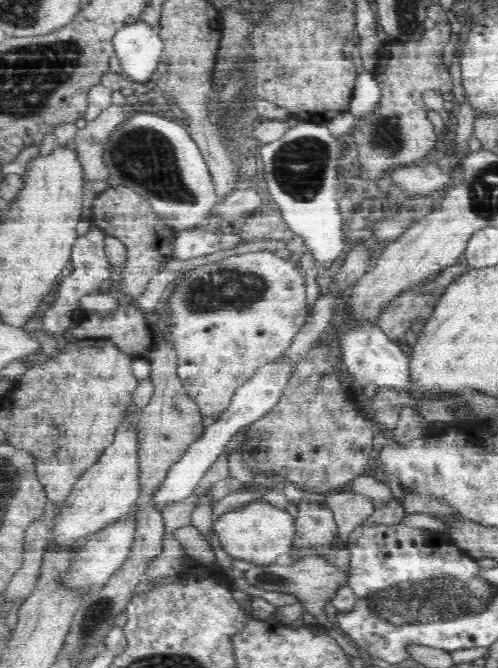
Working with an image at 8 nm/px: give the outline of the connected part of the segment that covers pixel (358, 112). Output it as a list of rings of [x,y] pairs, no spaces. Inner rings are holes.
[[[362,71],[357,74],[353,95],[349,102],[349,111],[356,117],[366,117],[367,113],[376,108],[381,91],[375,79],[375,73]]]

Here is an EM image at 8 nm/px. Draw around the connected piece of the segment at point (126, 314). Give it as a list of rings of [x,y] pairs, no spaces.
[[[126,304],[126,307],[116,308],[107,317],[100,317],[100,314],[94,310],[85,310],[81,314],[82,318],[78,324],[70,328],[73,340],[95,340],[95,338],[109,340],[122,352],[132,357],[144,357],[148,351],[152,350],[148,314],[140,310],[138,306]]]

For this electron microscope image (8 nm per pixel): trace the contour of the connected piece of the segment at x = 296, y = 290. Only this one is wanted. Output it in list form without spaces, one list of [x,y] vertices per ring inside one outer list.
[[[268,251],[263,252],[248,252],[248,254],[238,254],[237,256],[230,256],[224,258],[220,262],[212,262],[198,266],[195,270],[192,270],[192,274],[188,274],[172,292],[172,296],[168,298],[168,304],[170,304],[170,314],[168,318],[162,318],[160,316],[160,322],[156,324],[158,326],[158,332],[160,334],[166,334],[170,340],[172,340],[172,350],[176,354],[176,364],[178,364],[177,376],[179,381],[182,383],[182,387],[188,396],[192,397],[198,407],[200,407],[200,413],[206,417],[212,417],[214,420],[218,420],[219,416],[230,406],[233,394],[235,390],[247,383],[248,380],[252,379],[252,376],[256,374],[256,370],[260,370],[266,364],[270,362],[276,362],[284,351],[290,346],[292,339],[301,326],[307,319],[306,305],[306,284],[304,284],[304,277],[298,272],[296,264],[292,260],[284,260],[284,258],[278,258],[278,254],[270,254]]]

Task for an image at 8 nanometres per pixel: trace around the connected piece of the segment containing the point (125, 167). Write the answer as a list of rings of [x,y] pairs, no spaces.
[[[138,111],[135,116],[118,126],[102,146],[102,157],[110,172],[110,184],[124,185],[146,199],[152,205],[154,213],[175,233],[200,226],[202,220],[209,217],[214,204],[219,202],[207,162],[199,147],[192,146],[191,141],[186,125],[178,124],[163,114]]]

